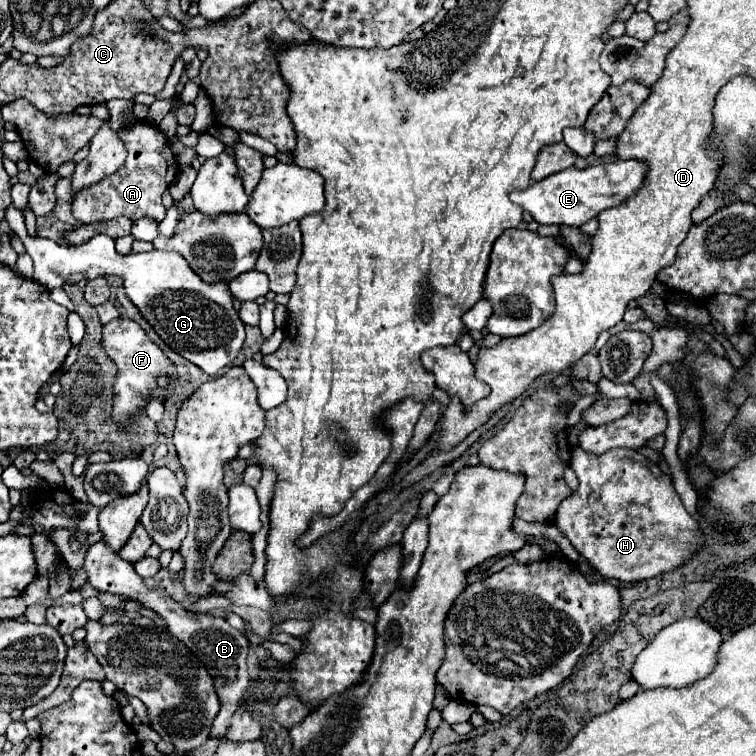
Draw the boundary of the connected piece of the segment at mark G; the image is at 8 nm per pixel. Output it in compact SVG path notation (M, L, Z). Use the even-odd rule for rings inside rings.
M13 204L7 208L5 220L21 238L27 254L31 254L35 262L35 282L45 288L53 290L107 274L121 276L131 302L141 310L143 318L155 328L163 342L177 354L205 370L209 376L219 374L237 358L245 342L245 324L233 306L229 286L223 282L203 282L195 272L191 272L191 266L187 266L187 260L179 252L151 250L139 254L119 254L115 250L115 240L103 234L97 234L79 246L65 246L45 238L29 238L23 214Z

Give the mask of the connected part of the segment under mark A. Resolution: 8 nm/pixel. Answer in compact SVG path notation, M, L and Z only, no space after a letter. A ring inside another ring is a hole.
M135 122L133 126L127 126L117 132L121 142L127 148L127 160L119 172L107 176L99 184L93 184L79 192L79 196L73 198L73 218L81 224L97 224L103 220L115 220L115 218L129 218L137 220L141 216L151 216L157 222L165 218L165 208L161 204L161 194L169 188L169 184L177 176L177 160L171 152L169 140L165 134L151 126L149 122Z

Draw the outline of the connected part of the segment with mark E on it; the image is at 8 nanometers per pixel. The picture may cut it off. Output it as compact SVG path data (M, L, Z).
M615 160L609 164L589 166L589 168L565 168L555 172L539 182L533 182L529 188L521 192L513 192L511 200L533 214L533 220L539 224L567 224L567 226L583 226L599 212L623 204L631 198L641 186L643 178L647 176L649 166L641 160Z

